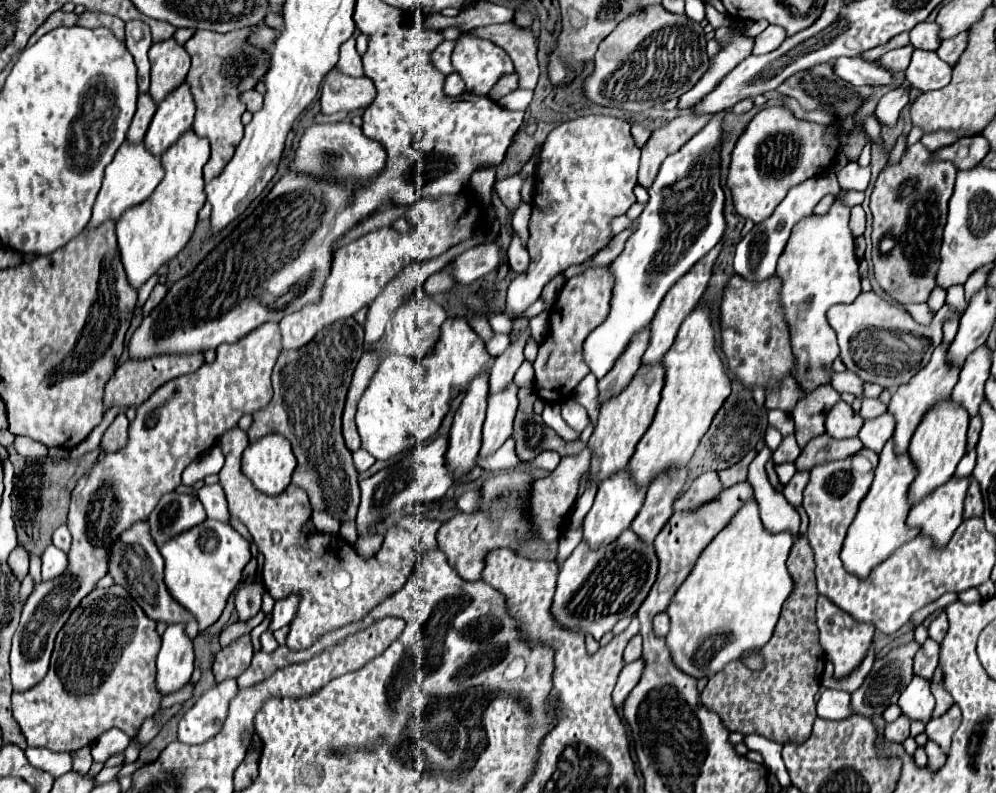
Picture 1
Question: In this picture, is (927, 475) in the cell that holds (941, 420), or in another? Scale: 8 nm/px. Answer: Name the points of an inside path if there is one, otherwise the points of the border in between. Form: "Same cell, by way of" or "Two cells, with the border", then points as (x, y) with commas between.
Same cell, by way of (940, 451)

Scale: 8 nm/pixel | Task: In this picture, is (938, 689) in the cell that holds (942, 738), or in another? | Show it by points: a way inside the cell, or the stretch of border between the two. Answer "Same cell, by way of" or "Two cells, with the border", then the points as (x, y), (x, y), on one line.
Two cells, with the border (931, 718), (941, 717), (955, 704)

